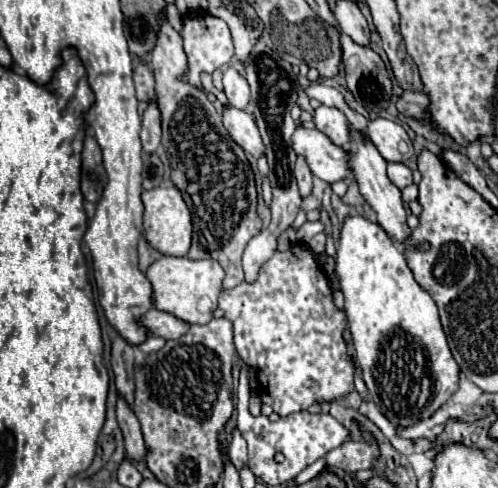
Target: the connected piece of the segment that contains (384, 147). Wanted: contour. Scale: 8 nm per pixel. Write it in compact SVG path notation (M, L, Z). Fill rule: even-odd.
M376 118L368 124L366 132L386 162L406 162L414 156L412 140L398 122Z

